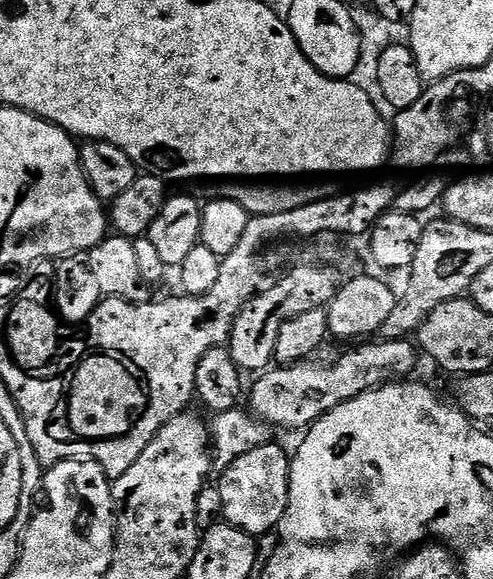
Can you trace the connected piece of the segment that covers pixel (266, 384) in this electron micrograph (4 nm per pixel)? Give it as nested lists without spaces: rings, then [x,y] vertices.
[[[399,338],[369,340],[358,346],[361,346],[358,350],[349,350],[334,362],[306,360],[293,366],[278,365],[277,370],[266,369],[249,394],[248,409],[270,427],[304,431],[327,412],[339,408],[339,404],[355,400],[355,396],[408,379],[417,366],[419,350],[412,341]]]

